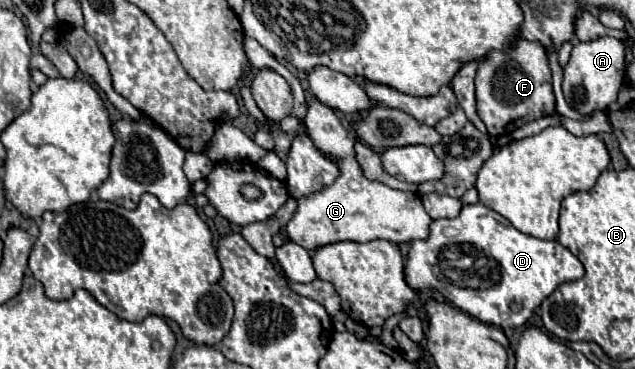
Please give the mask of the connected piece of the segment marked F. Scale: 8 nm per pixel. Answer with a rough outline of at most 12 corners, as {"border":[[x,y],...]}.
{"border":[[517,39],[477,67],[493,137],[553,115],[547,51]]}

